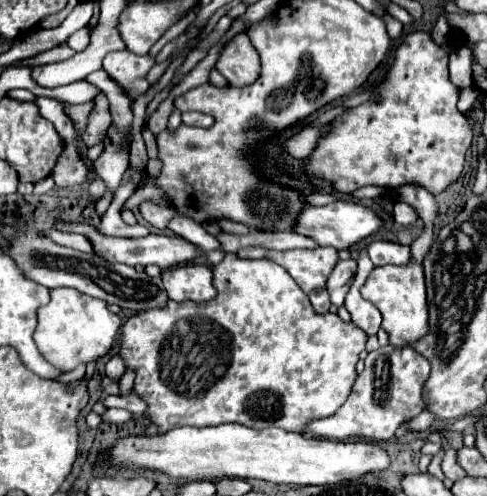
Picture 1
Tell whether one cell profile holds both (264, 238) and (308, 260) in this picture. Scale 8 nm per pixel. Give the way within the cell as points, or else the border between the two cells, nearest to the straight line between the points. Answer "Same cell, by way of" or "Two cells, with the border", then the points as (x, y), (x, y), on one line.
Two cells, with the border (256, 244), (258, 246), (265, 246), (266, 248), (273, 248), (276, 250), (289, 250), (296, 248), (313, 250), (316, 249), (318, 246)

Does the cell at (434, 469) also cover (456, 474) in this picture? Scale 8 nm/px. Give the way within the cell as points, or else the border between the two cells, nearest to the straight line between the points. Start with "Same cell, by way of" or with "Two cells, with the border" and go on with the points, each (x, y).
Two cells, with the border (445, 450), (445, 456), (443, 457), (443, 461), (441, 461), (441, 469), (443, 470), (443, 473), (445, 474), (446, 478)

